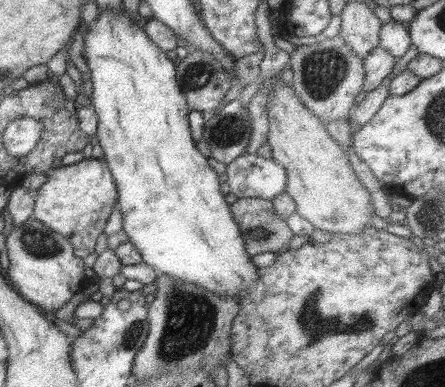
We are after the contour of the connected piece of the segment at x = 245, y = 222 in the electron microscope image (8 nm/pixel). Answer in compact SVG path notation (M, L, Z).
M237 198L230 210L250 256L265 251L280 253L287 249L294 234L287 228L285 220L274 212L272 200Z

